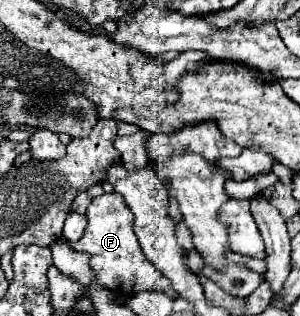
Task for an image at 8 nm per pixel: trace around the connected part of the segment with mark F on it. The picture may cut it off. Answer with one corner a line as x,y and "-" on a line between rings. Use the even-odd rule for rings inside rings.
116,192
105,193
101,197
95,197
93,203
87,209
87,229
83,233
83,237
73,243
73,249
77,251
85,251
91,255
91,269
97,275
97,281
107,287
113,293
123,293
123,295
135,295
139,291
151,289
151,291
161,291
161,293
169,293
171,297
175,297
175,291
169,283
169,279
165,275
161,275
157,271
157,267
153,263
149,263
149,259
145,259
137,237
133,235
133,215
129,215
129,207
125,207
125,199
121,199
121,195

